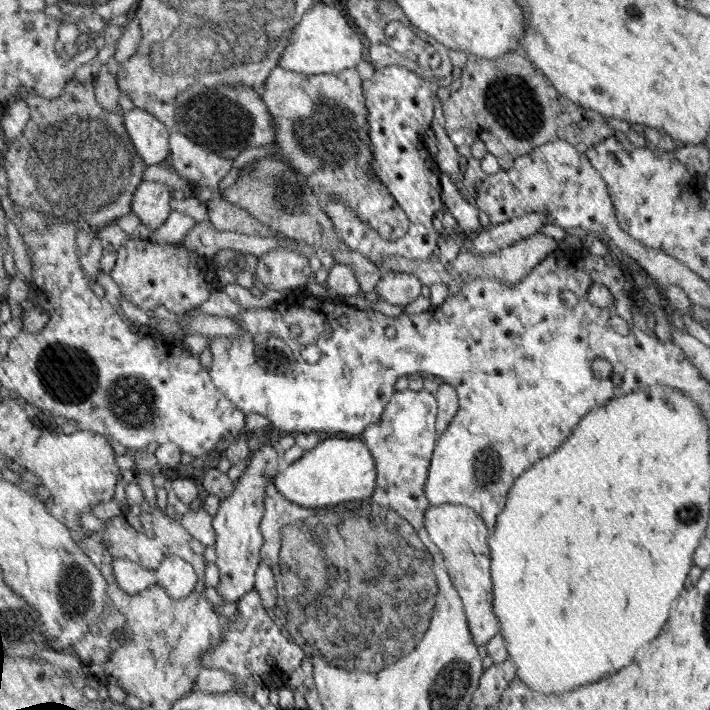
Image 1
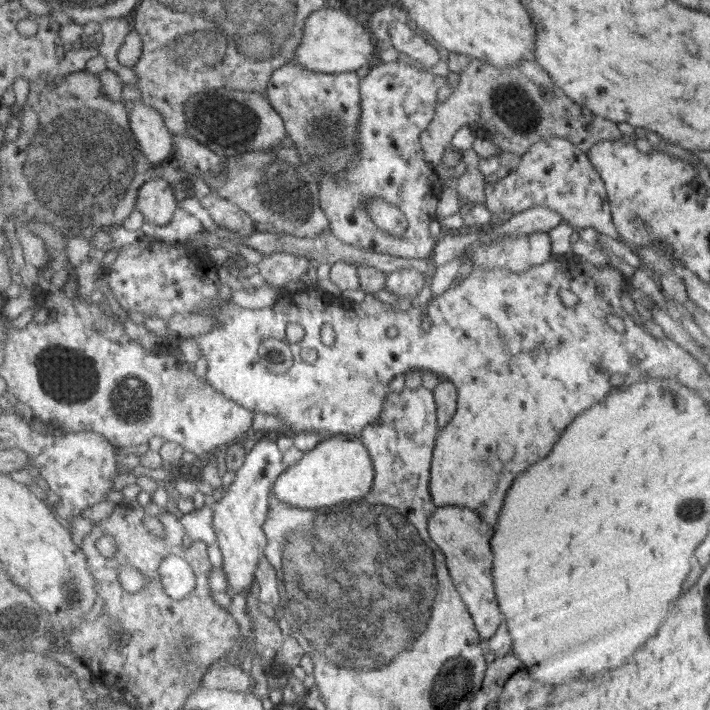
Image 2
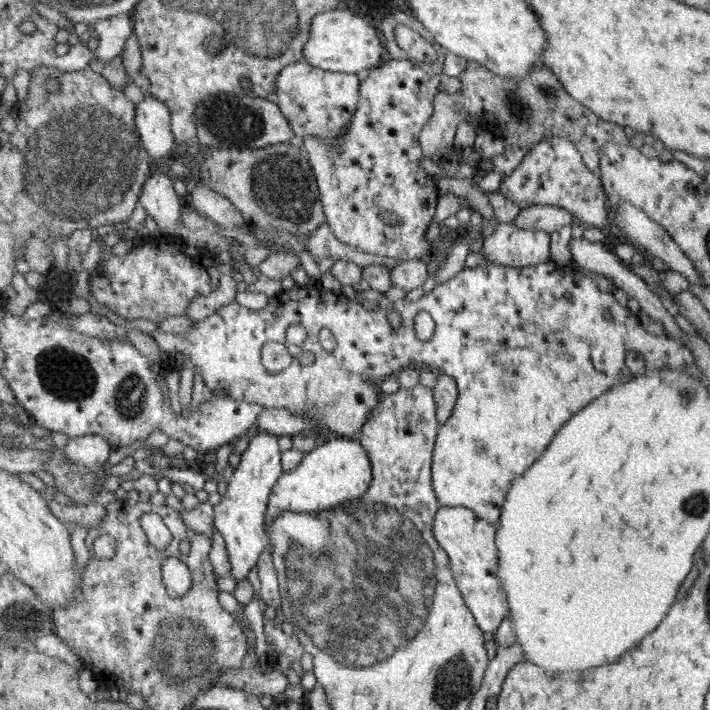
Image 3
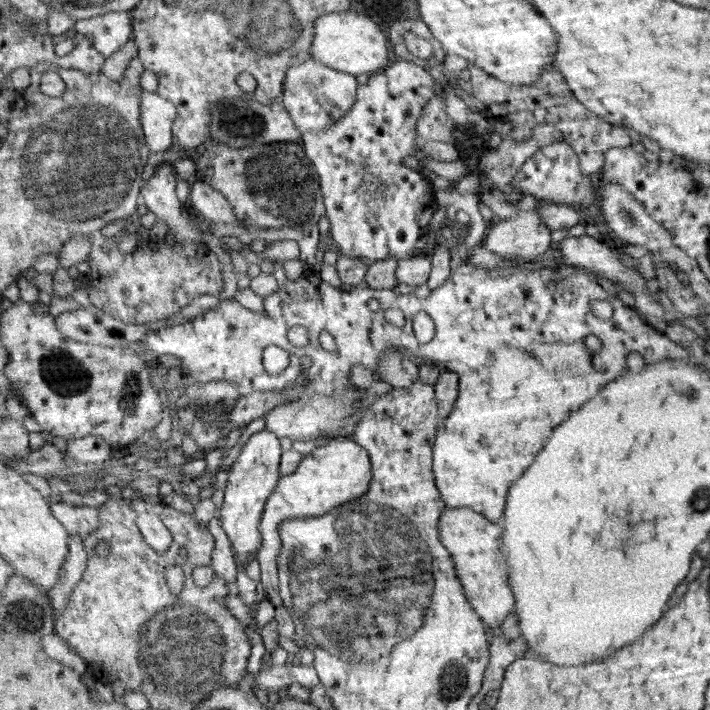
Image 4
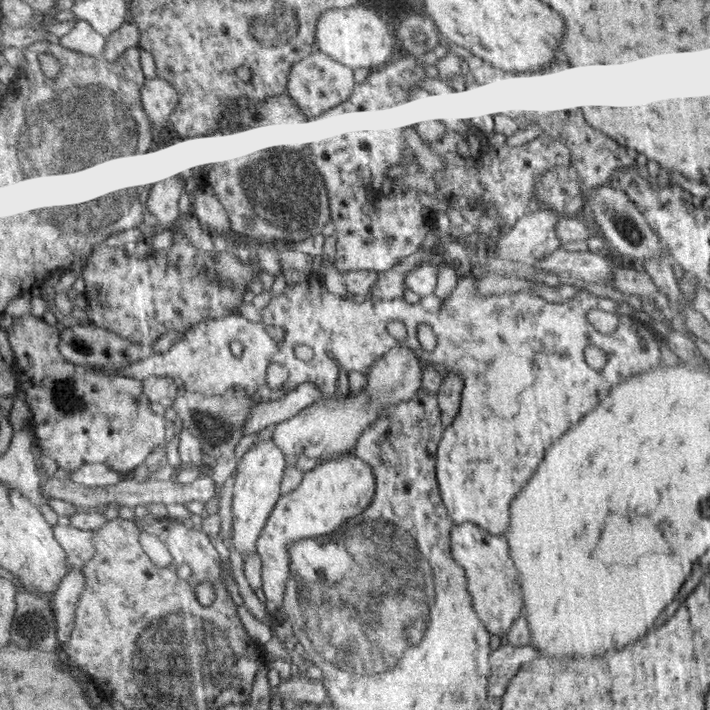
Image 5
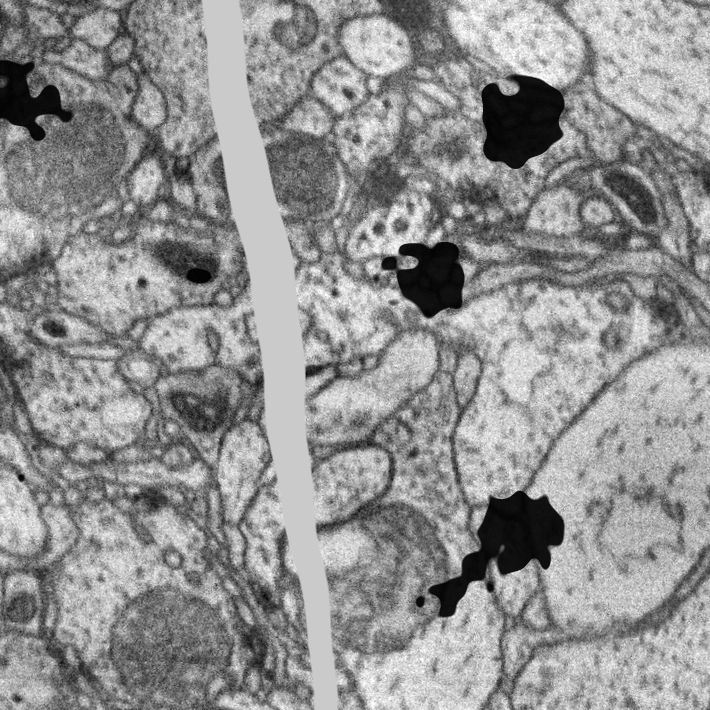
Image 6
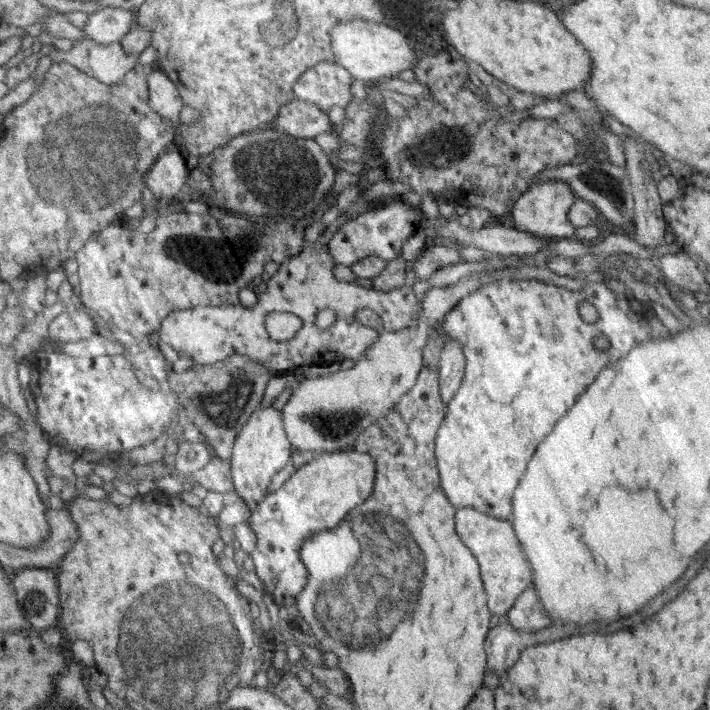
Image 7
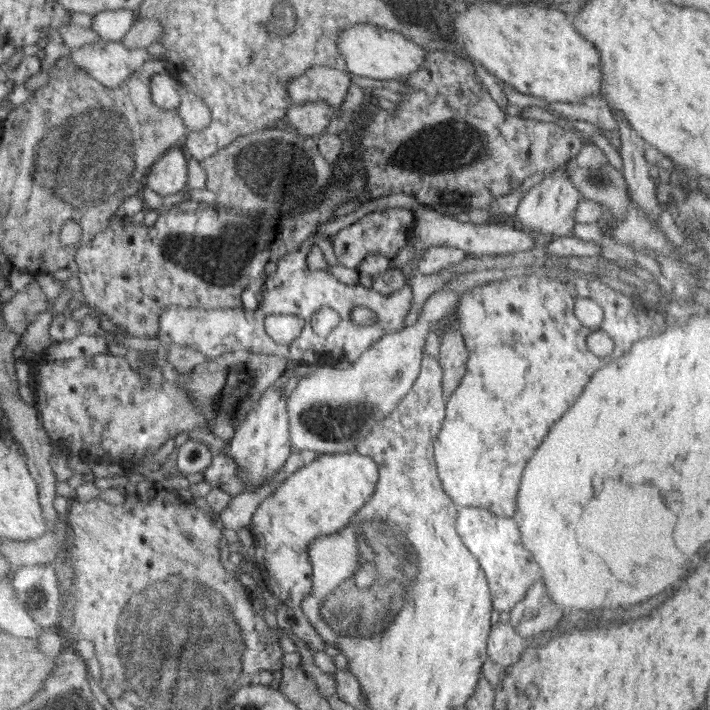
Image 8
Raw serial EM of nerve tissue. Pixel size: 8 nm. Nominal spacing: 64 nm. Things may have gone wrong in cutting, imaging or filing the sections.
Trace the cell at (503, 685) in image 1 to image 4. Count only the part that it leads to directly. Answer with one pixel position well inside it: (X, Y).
(504, 652)

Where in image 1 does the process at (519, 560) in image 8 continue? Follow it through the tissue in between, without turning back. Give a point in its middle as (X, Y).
(457, 530)

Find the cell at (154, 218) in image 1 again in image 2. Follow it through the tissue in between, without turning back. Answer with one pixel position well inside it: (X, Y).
(158, 201)

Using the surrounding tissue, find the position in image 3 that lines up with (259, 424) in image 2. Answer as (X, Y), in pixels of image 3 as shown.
(259, 424)

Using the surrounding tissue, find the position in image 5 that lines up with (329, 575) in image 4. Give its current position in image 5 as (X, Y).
(332, 591)

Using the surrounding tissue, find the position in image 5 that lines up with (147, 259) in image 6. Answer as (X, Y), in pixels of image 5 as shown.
(174, 271)

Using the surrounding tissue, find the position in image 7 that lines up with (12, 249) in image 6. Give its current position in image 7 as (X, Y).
(36, 246)

